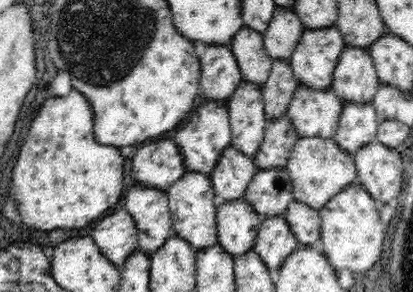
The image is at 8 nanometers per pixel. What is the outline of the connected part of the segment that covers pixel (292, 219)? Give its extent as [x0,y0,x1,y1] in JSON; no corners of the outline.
[283,200,321,245]

